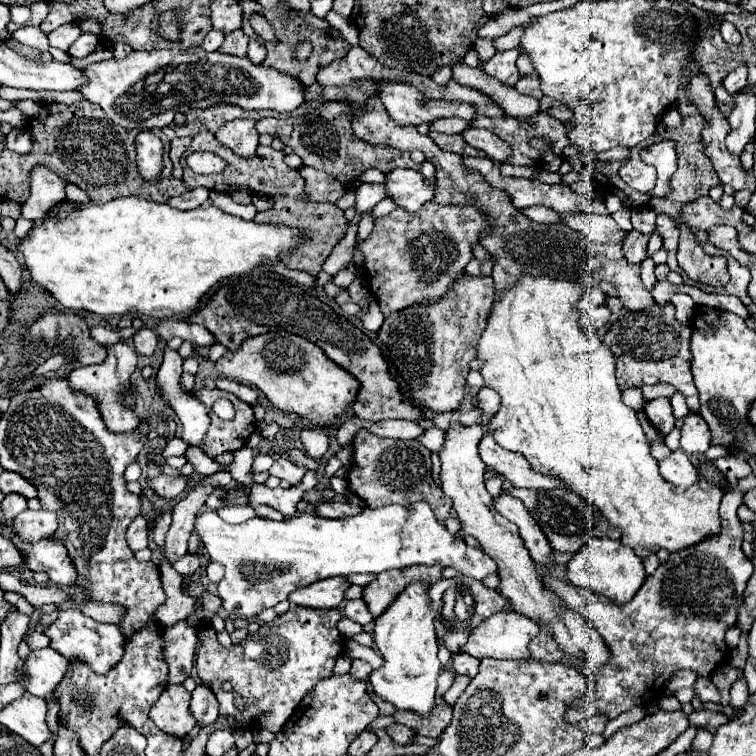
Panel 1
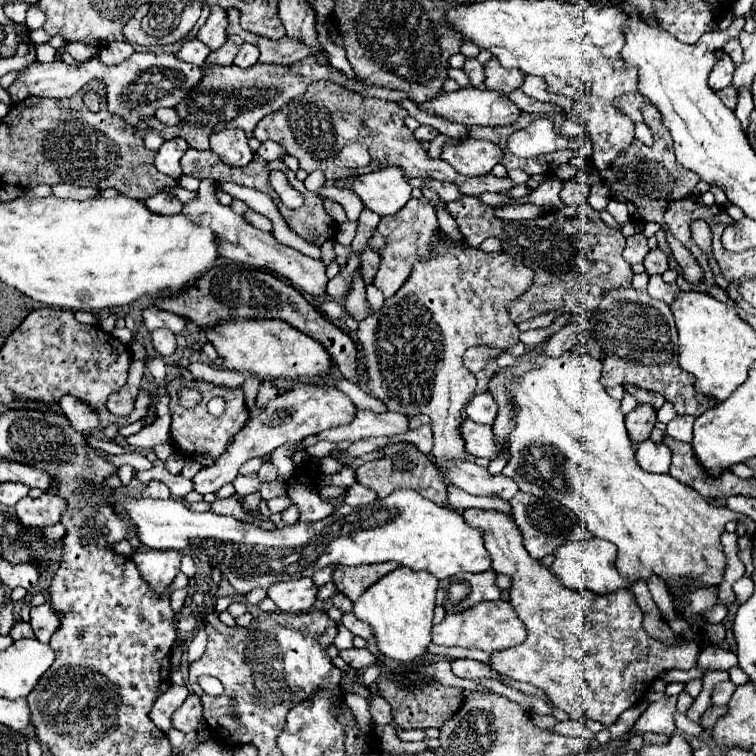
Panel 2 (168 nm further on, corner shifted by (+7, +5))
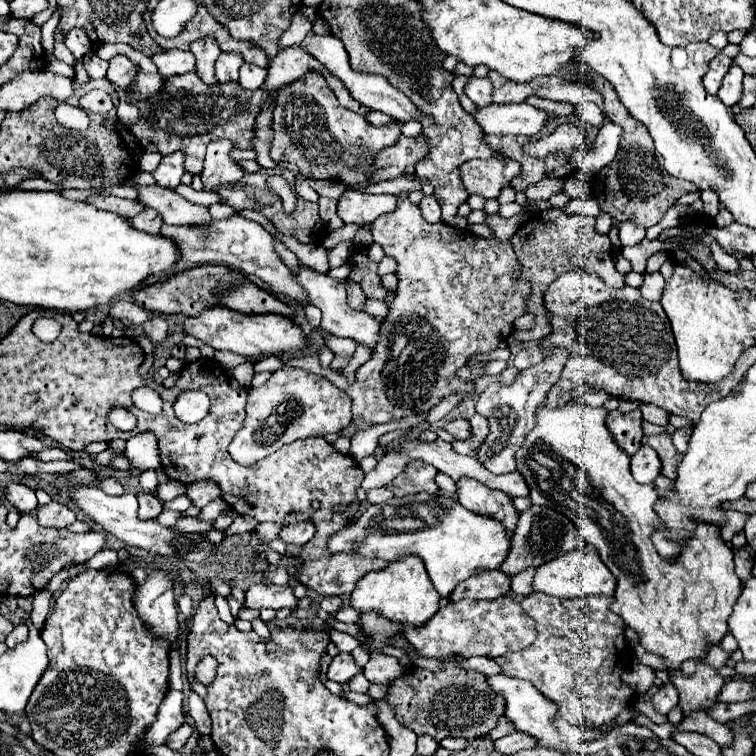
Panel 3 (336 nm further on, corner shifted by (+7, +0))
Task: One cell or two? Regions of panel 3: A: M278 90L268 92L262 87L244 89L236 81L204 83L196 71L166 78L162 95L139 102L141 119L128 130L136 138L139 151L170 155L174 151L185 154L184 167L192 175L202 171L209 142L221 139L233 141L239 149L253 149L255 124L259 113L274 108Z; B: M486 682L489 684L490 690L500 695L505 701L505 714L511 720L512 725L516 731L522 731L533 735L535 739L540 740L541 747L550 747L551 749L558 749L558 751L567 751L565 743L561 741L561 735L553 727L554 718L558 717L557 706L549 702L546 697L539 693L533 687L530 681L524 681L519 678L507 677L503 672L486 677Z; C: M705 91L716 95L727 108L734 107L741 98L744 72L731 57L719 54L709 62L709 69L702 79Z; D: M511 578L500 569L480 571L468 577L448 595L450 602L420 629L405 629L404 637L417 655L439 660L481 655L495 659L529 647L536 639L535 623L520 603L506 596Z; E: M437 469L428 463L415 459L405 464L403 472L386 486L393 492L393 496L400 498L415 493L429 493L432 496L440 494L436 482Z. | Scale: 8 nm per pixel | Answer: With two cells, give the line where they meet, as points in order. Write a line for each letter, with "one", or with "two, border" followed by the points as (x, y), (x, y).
A: one
B: one
C: two, border (732, 62), (722, 78), (717, 91), (718, 95)
D: two, border (505, 596), (503, 595), (492, 600), (462, 598), (450, 602)
E: one

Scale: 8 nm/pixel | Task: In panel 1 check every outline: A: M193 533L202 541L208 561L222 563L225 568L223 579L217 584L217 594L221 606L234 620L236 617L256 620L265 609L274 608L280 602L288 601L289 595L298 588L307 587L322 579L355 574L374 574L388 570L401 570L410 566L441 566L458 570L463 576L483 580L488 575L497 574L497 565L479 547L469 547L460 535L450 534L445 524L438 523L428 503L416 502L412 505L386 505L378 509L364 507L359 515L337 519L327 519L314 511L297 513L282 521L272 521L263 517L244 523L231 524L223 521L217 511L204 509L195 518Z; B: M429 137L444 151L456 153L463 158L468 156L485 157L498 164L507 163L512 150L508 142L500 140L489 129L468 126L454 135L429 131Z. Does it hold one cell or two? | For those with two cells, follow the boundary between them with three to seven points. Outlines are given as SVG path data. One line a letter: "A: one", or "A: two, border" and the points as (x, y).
A: one
B: two, border (461, 133), (460, 136), (469, 145), (479, 149), (486, 157)

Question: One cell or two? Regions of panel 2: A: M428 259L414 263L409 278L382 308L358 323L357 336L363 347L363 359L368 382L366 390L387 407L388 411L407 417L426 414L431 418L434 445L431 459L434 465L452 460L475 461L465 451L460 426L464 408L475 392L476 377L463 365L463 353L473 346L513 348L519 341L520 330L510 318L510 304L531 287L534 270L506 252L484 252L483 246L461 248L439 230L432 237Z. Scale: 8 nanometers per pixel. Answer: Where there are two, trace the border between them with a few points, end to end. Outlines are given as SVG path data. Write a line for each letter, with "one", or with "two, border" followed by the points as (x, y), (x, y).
A: one

